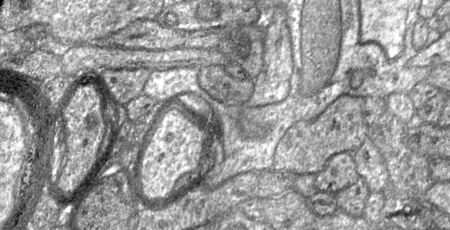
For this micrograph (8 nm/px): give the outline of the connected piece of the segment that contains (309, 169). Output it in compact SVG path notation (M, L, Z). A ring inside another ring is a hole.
M344 94L316 119L296 122L277 144L272 169L297 175L316 175L332 156L343 152L354 153L368 140L370 126L364 121L363 105L364 98Z

